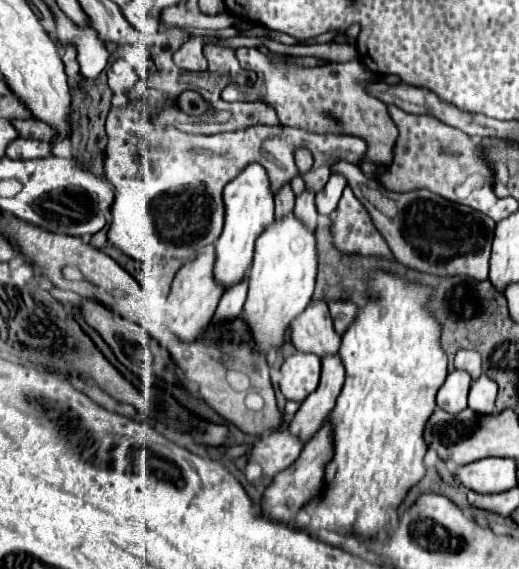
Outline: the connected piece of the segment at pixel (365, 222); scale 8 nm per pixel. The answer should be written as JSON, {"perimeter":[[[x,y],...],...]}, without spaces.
{"perimeter":[[[346,187],[336,209],[334,225],[334,245],[344,253],[360,253],[360,255],[382,255],[394,259],[386,241],[380,237],[366,209],[354,197],[352,189]]]}

